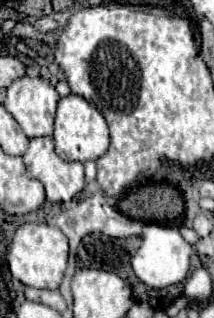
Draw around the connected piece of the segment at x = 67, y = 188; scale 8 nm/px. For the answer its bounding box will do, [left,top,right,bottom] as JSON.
[24,137,84,203]

